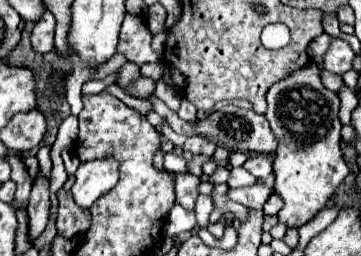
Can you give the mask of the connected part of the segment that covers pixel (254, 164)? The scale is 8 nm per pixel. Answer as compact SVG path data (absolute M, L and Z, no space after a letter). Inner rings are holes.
M258 154L258 156L250 156L246 162L244 162L244 168L254 174L258 180L264 180L270 172L272 172L272 160L274 160L274 154L270 156L264 156L264 154Z

